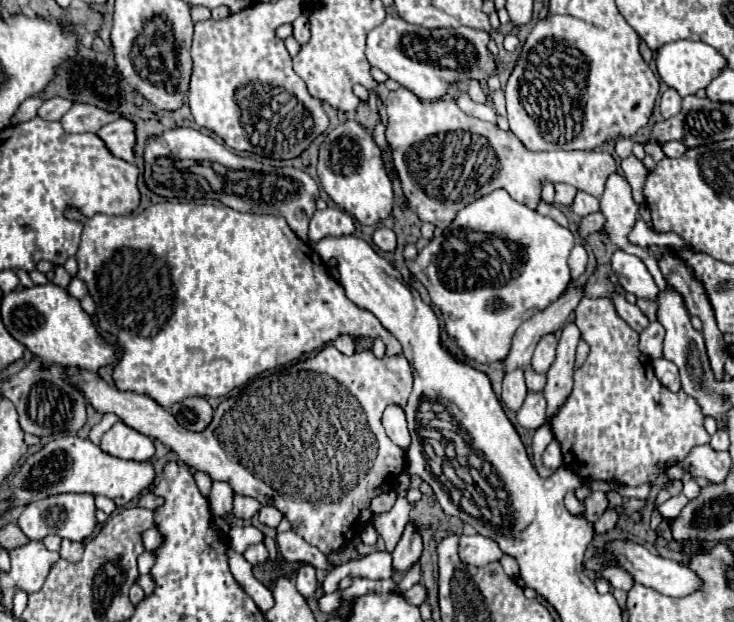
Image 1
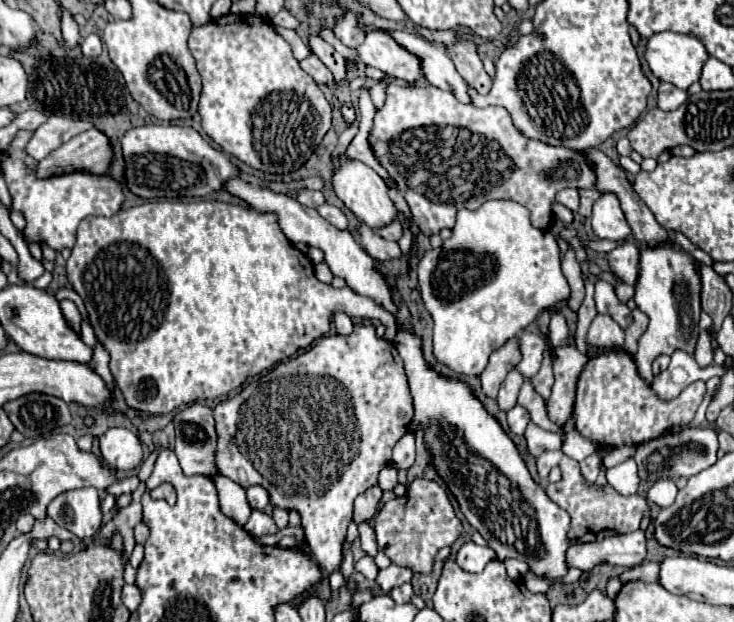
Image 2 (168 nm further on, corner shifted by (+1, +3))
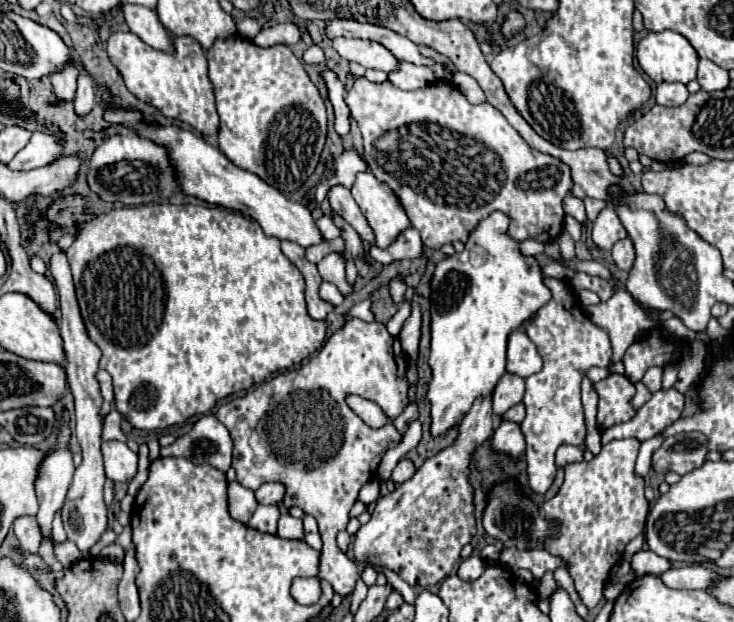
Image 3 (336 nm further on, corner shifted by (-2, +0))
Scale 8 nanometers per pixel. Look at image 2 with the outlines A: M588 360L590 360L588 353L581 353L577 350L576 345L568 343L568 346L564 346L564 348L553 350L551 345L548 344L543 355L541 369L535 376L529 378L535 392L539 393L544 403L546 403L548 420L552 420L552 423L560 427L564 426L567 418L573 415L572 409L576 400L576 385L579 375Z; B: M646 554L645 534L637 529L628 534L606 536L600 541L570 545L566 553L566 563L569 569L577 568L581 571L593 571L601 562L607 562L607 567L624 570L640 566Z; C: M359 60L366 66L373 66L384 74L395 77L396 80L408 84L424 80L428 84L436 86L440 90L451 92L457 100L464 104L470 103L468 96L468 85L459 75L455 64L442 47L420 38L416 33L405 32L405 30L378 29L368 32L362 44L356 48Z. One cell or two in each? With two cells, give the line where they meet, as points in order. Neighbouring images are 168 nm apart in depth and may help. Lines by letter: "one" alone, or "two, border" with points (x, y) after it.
A: two, border (553, 350), (552, 372), (554, 381), (551, 384), (551, 391), (546, 403)
B: one
C: two, border (384, 30), (401, 46), (418, 58), (421, 64), (421, 76), (423, 79)

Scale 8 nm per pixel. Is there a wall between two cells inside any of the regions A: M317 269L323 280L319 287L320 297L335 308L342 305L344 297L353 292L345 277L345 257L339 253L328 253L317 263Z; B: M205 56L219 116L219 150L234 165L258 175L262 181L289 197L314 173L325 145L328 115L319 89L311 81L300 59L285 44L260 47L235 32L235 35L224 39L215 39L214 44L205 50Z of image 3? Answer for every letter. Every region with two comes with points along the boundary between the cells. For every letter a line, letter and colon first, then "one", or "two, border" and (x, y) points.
A: two, border (323, 280), (331, 282), (345, 295)
B: one

